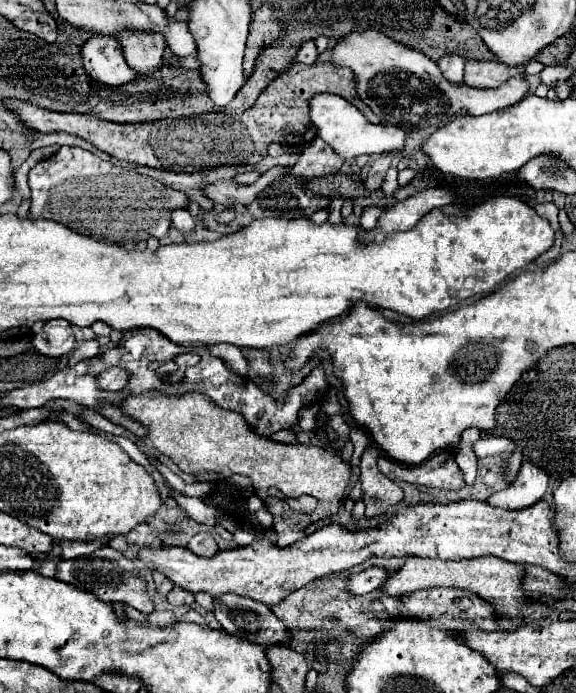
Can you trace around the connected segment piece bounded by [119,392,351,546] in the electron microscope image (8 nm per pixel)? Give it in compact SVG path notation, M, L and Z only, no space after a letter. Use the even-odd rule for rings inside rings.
M143 392L139 396L127 398L119 408L125 416L139 420L149 430L151 446L169 456L183 472L197 476L201 482L225 480L231 474L249 476L259 498L265 496L263 502L273 516L277 546L291 546L297 540L305 538L305 526L335 514L347 490L351 466L345 464L337 452L327 452L311 444L279 444L271 442L269 438L261 438L251 432L241 414L221 410L209 396L203 396L199 392L189 392L183 398L169 398L159 392ZM269 488L279 490L283 498L309 494L321 504L327 500L331 506L317 506L311 516L295 514L285 508L285 500L267 496Z

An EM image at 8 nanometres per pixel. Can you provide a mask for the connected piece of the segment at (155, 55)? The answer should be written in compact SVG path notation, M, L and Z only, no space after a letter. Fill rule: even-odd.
M123 32L123 36L117 36L117 42L121 44L127 64L137 74L155 72L161 68L165 48L163 36L151 32Z

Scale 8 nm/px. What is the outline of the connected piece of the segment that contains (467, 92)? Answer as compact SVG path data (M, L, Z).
M377 30L369 32L351 32L339 44L333 48L333 64L337 66L349 66L352 70L356 84L355 90L359 92L359 98L367 104L383 124L397 126L403 130L423 130L429 126L441 126L441 118L455 118L455 114L471 114L471 116L483 116L493 110L501 110L507 106L517 104L523 100L529 92L529 84L525 76L513 76L499 88L471 88L467 84L451 84L449 80L443 80L443 74L439 72L439 66L433 60L427 60L421 52L415 52L403 44L397 44L395 40L383 36Z

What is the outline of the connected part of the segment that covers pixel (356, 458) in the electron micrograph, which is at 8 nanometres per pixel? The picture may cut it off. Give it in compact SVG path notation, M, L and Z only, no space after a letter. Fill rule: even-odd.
M353 427L350 430L350 440L353 443L351 464L360 464L361 457L370 443L368 433L361 427Z

